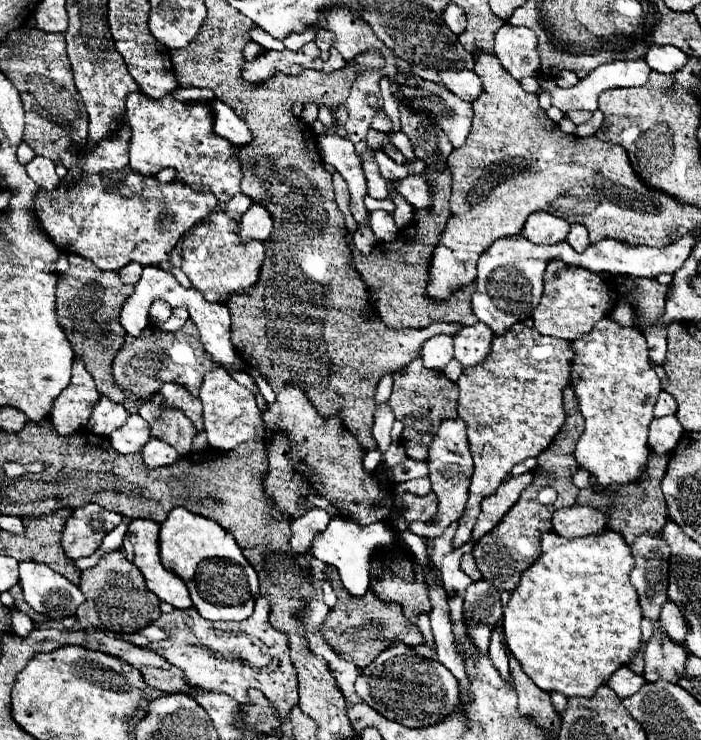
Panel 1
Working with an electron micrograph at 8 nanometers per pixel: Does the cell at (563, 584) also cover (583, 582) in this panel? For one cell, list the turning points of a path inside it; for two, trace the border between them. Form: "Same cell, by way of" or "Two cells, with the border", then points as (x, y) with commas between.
Same cell, by way of (572, 583)

